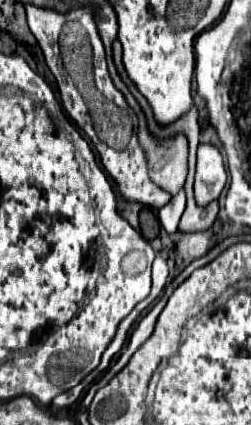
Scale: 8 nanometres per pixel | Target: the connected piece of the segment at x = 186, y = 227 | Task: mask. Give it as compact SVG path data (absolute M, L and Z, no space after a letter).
M194 171L188 173L186 177L186 185L184 185L184 191L186 191L186 197L188 197L188 203L186 203L186 211L180 219L180 227L178 231L182 233L196 233L196 231L206 231L212 227L216 215L218 215L218 201L212 201L208 207L198 207L196 201L194 201L194 191L192 191L192 183L194 183Z

